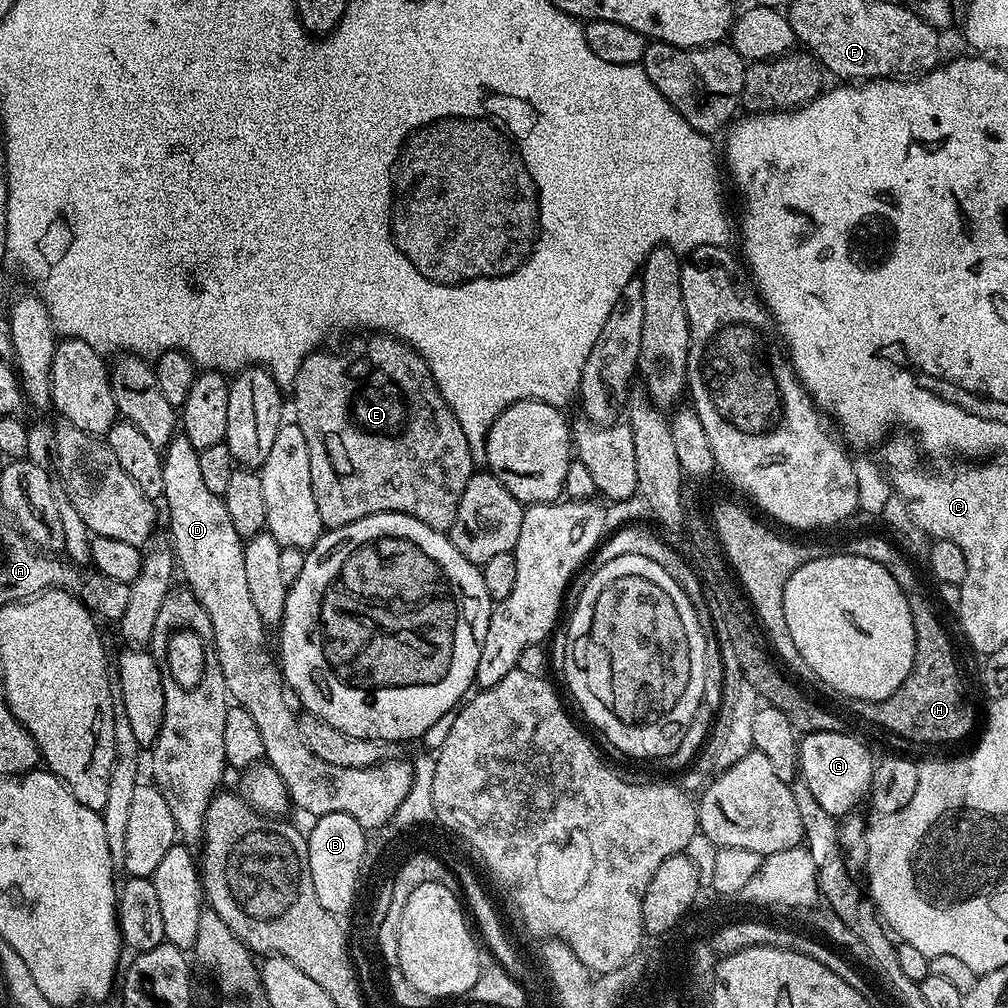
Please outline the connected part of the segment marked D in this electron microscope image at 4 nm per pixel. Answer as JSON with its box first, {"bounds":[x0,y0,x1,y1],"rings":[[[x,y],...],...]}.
{"bounds":[162,434,414,830],"rings":[[[183,434],[173,436],[168,447],[163,449],[164,465],[162,478],[166,478],[166,486],[162,497],[168,503],[168,528],[172,531],[171,547],[179,571],[184,571],[187,591],[194,594],[197,603],[207,622],[212,627],[213,642],[216,645],[218,666],[222,666],[222,678],[228,687],[228,695],[239,707],[244,708],[254,718],[258,730],[262,734],[264,760],[286,782],[289,801],[296,804],[312,818],[326,814],[350,814],[354,822],[358,822],[365,830],[380,828],[383,824],[393,823],[398,806],[402,806],[406,794],[410,794],[410,786],[414,782],[412,760],[397,758],[375,764],[369,768],[351,768],[350,766],[334,766],[330,762],[322,762],[306,742],[302,742],[302,734],[298,730],[298,716],[288,705],[289,693],[286,691],[283,675],[277,657],[268,649],[268,636],[262,618],[258,618],[258,609],[250,599],[250,589],[246,578],[245,541],[241,540],[238,530],[234,530],[234,522],[230,522],[230,510],[226,510],[224,497],[212,493],[205,486],[200,467],[198,467],[198,449],[190,446]]]}

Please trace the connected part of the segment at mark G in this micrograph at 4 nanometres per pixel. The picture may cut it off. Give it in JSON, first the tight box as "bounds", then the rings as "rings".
{"bounds":[799,732,874,818],"rings":[[[809,732],[800,741],[799,775],[810,788],[814,799],[835,818],[843,818],[860,804],[860,799],[869,795],[872,787],[874,759],[868,748],[856,736],[842,732]]]}

